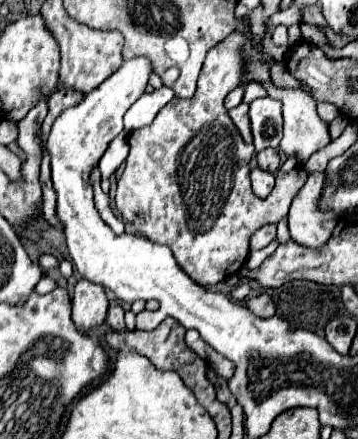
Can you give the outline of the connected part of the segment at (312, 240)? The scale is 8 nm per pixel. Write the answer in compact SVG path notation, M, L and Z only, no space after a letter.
M312 173L302 191L294 197L288 213L288 227L292 239L308 249L322 249L332 237L332 231L338 223L338 217L334 213L318 211L316 203L322 191L322 183L324 175Z

